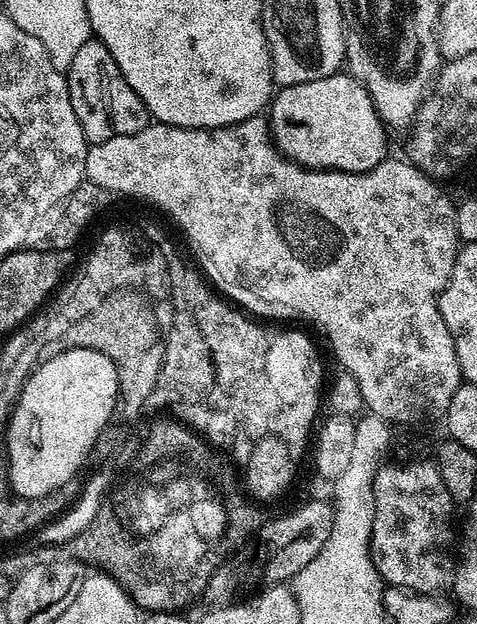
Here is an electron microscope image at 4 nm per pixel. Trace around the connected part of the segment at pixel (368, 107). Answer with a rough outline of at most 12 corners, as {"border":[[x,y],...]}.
{"border":[[351,73],[280,87],[266,118],[300,167],[362,173],[389,132]]}

